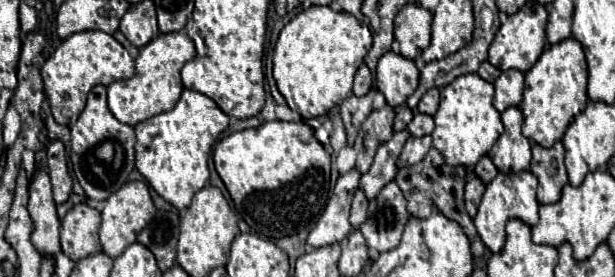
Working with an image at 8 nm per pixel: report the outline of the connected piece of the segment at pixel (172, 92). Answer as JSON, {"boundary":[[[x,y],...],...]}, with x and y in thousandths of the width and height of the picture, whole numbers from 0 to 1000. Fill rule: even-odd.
{"boundary":[[[299,112],[257,126],[241,162],[228,177],[228,199],[221,206],[221,271],[208,292],[185,292],[176,307],[176,386],[182,415],[205,451],[221,451],[241,422],[250,422],[257,408],[276,401],[299,321],[293,292],[293,249],[299,227],[306,227],[319,199],[312,141]]]}

